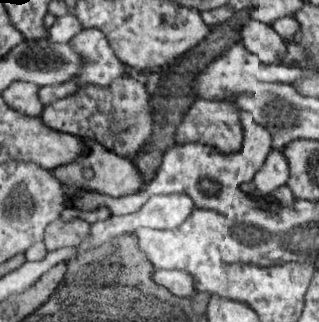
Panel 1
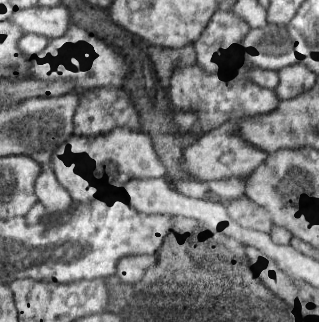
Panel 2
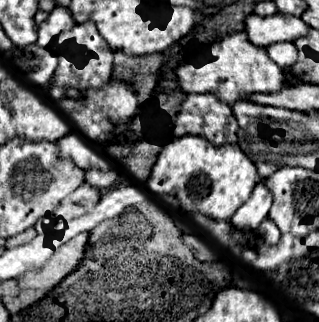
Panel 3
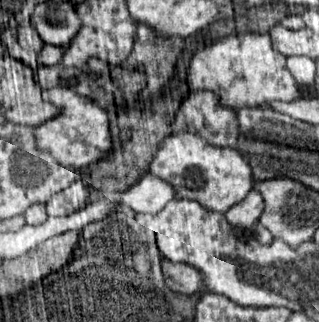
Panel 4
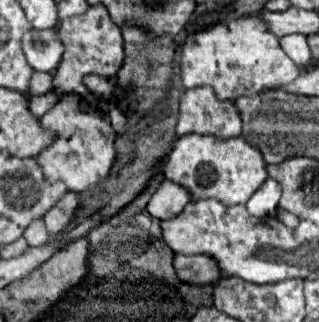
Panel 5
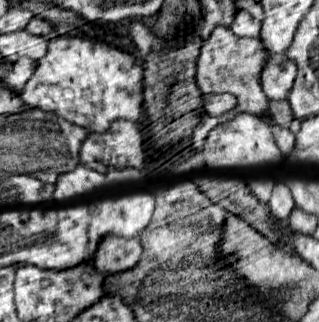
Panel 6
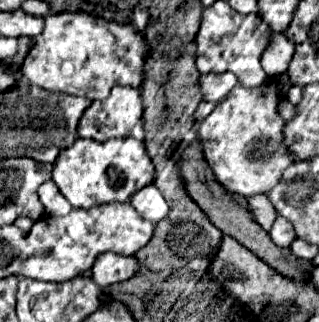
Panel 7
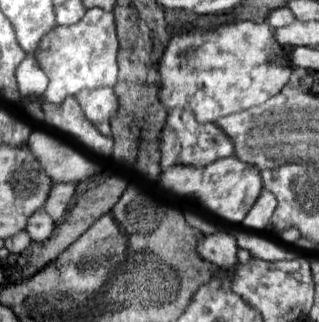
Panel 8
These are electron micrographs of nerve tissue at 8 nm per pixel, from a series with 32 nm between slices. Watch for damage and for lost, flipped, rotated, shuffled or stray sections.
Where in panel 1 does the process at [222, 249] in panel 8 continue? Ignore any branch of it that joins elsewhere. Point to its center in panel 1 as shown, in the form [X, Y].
[178, 282]

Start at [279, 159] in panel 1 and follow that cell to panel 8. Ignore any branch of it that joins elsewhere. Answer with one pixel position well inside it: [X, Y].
[261, 215]

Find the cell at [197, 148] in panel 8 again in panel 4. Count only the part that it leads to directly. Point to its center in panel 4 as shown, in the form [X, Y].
[201, 114]

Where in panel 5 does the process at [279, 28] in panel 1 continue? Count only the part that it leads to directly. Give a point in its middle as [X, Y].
[296, 47]

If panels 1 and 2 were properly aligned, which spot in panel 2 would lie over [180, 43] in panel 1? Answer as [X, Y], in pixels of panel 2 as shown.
[135, 27]

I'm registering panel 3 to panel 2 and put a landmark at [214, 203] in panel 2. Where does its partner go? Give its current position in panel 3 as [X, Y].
[115, 190]

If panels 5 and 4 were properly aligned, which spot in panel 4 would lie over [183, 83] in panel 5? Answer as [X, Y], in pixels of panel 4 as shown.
[187, 84]

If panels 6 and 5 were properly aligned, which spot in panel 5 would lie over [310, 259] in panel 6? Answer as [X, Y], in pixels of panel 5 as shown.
[7, 280]

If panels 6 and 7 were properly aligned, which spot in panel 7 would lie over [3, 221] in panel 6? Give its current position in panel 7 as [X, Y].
[4, 237]

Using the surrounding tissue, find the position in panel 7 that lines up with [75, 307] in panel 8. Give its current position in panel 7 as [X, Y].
[248, 317]

